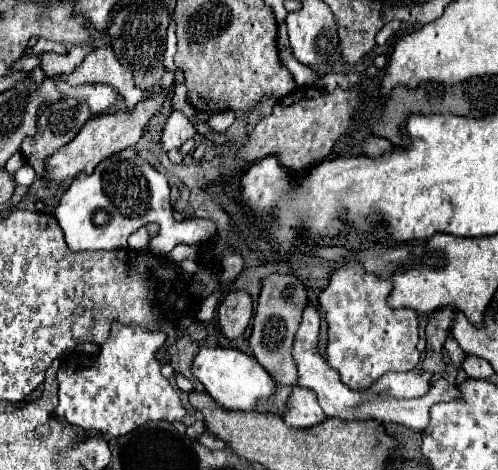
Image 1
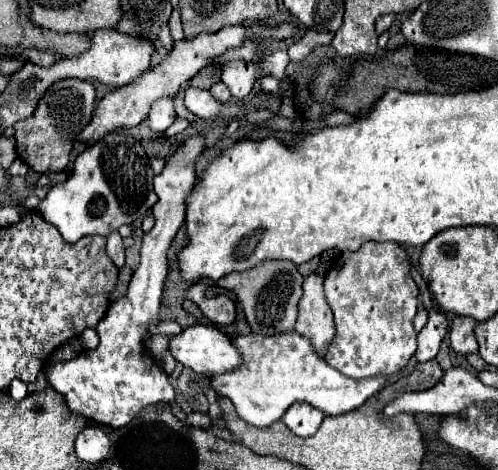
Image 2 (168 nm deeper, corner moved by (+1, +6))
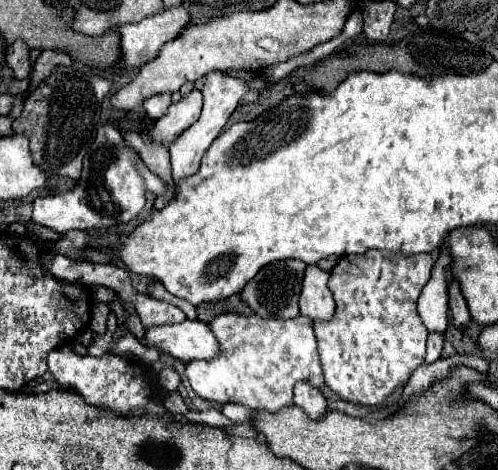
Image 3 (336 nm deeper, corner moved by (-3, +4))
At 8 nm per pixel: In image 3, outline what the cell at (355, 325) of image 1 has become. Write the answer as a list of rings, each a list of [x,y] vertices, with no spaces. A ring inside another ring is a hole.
[[[368,250],[360,256],[340,258],[340,262],[330,272],[328,288],[332,290],[336,300],[336,314],[330,322],[314,322],[314,332],[318,338],[318,350],[326,384],[342,400],[366,406],[382,404],[388,394],[392,394],[398,386],[408,382],[412,372],[424,360],[428,330],[416,312],[416,300],[430,280],[432,264],[434,260],[430,254],[384,256],[378,250]]]

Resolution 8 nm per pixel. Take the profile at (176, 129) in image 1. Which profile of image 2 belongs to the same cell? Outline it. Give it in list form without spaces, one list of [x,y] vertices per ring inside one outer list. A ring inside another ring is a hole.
[[[162,98],[162,100],[156,100],[150,108],[150,114],[148,114],[148,122],[150,122],[150,128],[158,134],[162,134],[176,118],[176,112],[174,112],[174,100],[172,98]]]

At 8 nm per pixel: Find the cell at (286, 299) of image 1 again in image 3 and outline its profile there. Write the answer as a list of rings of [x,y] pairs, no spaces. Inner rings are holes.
[[[280,260],[264,266],[254,280],[248,282],[248,306],[260,318],[294,318],[298,316],[298,296],[306,266],[300,260]]]

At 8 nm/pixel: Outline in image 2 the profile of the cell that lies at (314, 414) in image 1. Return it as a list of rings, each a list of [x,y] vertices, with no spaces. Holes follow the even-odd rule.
[[[296,402],[296,406],[290,406],[282,416],[284,424],[296,436],[312,436],[320,428],[322,418],[324,418],[324,412],[316,410],[314,406],[308,406],[306,402]]]

